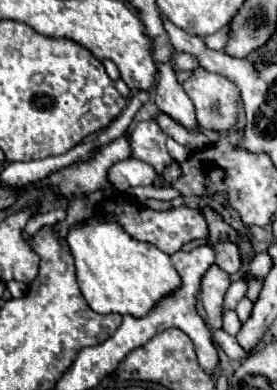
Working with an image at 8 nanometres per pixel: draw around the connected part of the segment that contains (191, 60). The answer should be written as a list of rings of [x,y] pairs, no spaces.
[[[177,53],[175,67],[179,71],[191,71],[191,69],[197,69],[199,67],[199,59],[195,55],[191,55],[191,53]]]

